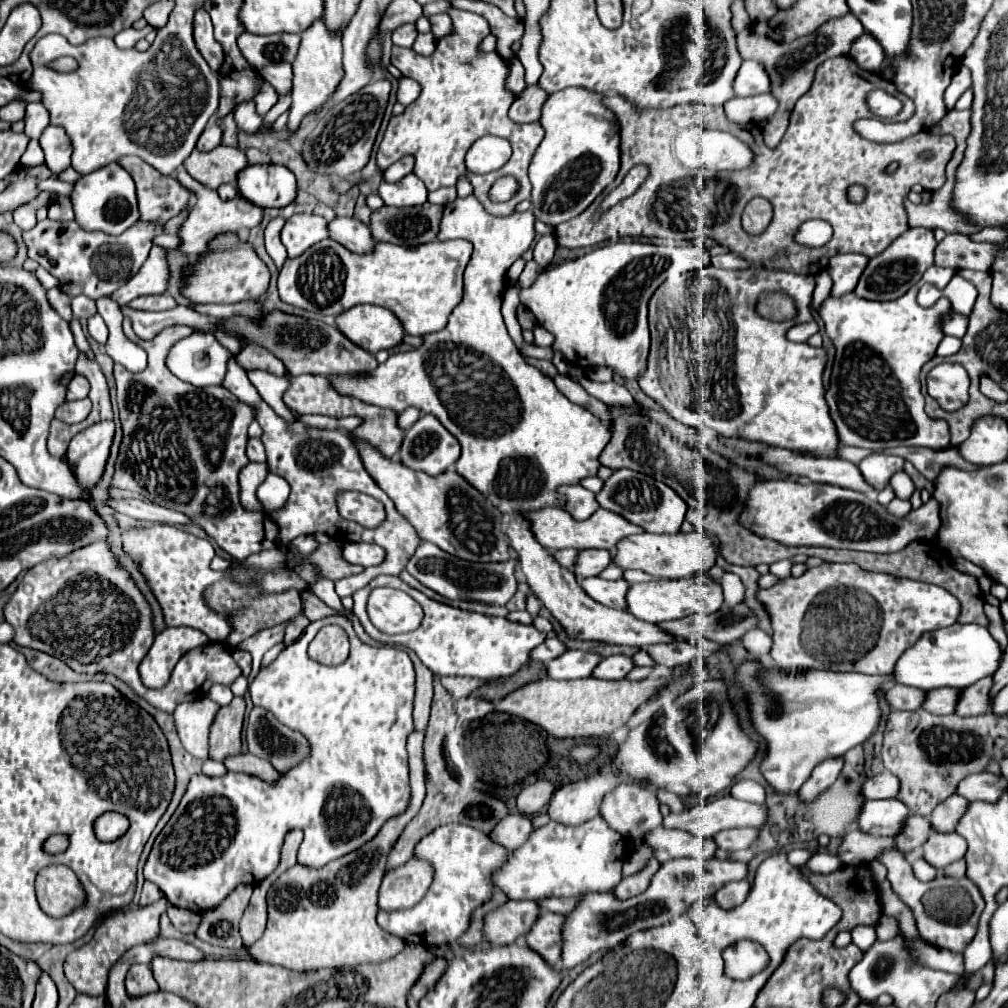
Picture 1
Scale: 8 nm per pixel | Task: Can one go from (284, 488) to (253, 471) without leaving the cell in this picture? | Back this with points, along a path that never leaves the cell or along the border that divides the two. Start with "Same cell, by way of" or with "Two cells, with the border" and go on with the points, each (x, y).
Two cells, with the border (267, 513), (266, 508), (263, 508), (262, 502), (259, 502), (256, 491), (259, 484), (262, 484), (263, 480), (269, 475), (269, 472)

